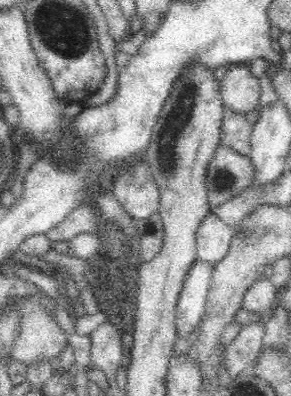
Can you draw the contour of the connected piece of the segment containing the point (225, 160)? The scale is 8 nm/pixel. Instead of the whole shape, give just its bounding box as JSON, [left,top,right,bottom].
[206,145,254,211]

